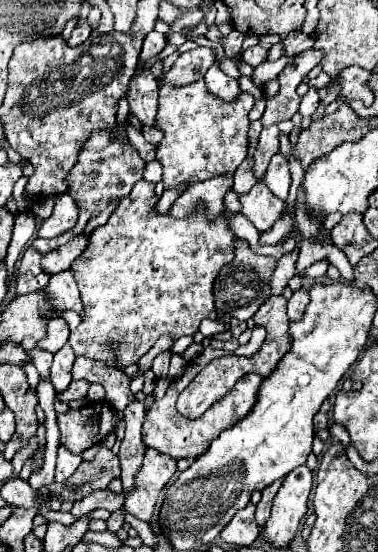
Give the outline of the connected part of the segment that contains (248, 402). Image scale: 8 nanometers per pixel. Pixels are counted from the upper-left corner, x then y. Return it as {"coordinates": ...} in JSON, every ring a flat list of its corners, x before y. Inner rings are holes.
{"coordinates":[[205,347,205,351,187,365,183,377,175,379,175,381,169,385,165,397,159,399,159,401,153,401,153,405,149,407,149,411,147,411,147,415,145,415,145,423,143,423,143,445,145,445,145,447,157,449,159,453,173,457,175,461,177,461,177,459,197,459,197,457,201,457,201,455,207,451,207,447,211,445,211,441,213,441,223,429,233,427,233,425,239,423,245,415,249,415,249,411,253,409,253,405,257,403,257,393,259,393,259,387,261,387,261,383,263,383,263,377,257,375,257,373,249,373,249,375,245,375,243,379,239,379,239,383,227,393,227,397,223,397,223,401,215,403,215,407,211,407,211,411,207,411,207,413,205,413,203,417,199,417,199,419,185,419,185,417,175,409,177,395,187,387,187,383,191,383,191,381,197,377,197,373,207,365,207,361,211,363,215,357,221,357,221,355,225,355,225,351,215,351,215,349,211,349,211,347]]}

